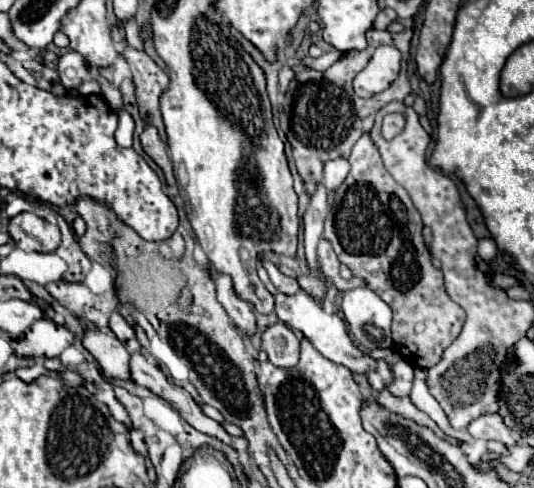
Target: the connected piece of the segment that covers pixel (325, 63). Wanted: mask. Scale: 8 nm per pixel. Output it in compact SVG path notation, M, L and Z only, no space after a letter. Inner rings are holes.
M330 50L330 52L324 52L320 58L306 56L306 58L302 58L302 64L308 66L308 68L312 68L312 70L320 70L320 72L324 72L324 70L328 70L340 56L342 56L342 54L340 54L338 50Z

